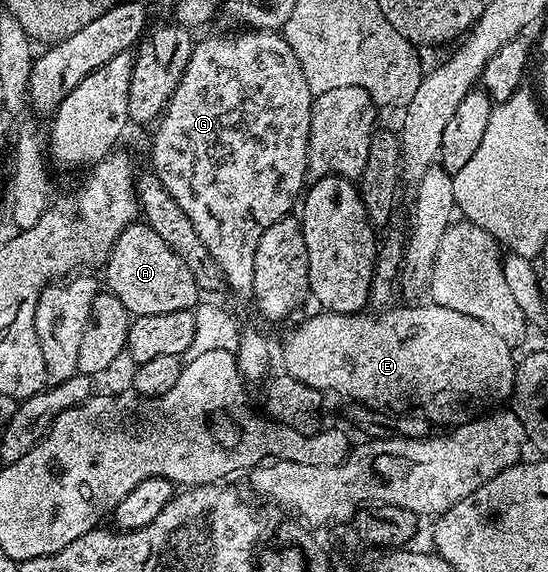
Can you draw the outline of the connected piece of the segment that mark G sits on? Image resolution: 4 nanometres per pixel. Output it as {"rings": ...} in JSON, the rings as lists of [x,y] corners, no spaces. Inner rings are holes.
{"rings":[[[243,33],[236,39],[203,39],[194,44],[189,57],[189,65],[172,93],[171,99],[154,128],[155,140],[151,143],[151,163],[156,175],[159,176],[161,185],[181,205],[183,212],[193,221],[193,229],[201,241],[201,245],[211,256],[212,263],[221,272],[222,278],[231,283],[239,283],[248,278],[251,273],[252,253],[256,249],[256,243],[261,233],[284,218],[291,207],[291,191],[302,192],[305,187],[307,175],[307,133],[311,120],[311,101],[313,92],[303,80],[303,73],[299,70],[299,63],[292,55],[286,40],[279,33]]]}

